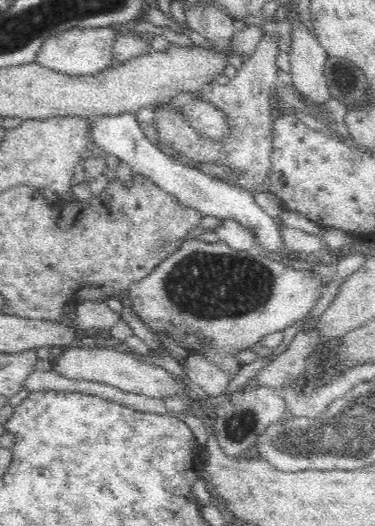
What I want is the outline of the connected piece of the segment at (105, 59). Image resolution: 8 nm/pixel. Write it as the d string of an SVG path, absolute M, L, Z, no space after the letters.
M118 27L81 28L53 35L45 40L43 47L37 52L36 62L57 73L72 76L90 76L98 74L109 67L114 60L113 43L121 33Z

